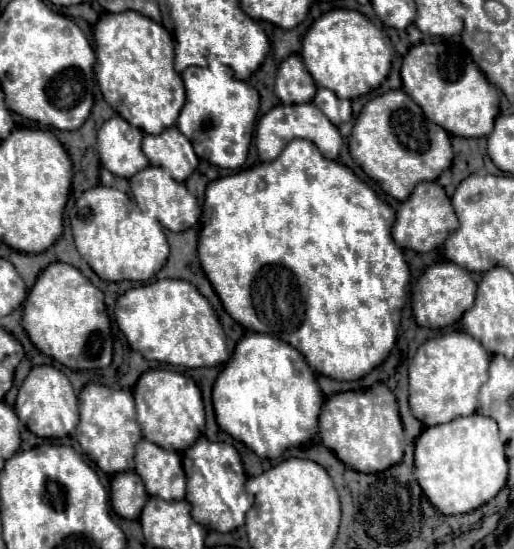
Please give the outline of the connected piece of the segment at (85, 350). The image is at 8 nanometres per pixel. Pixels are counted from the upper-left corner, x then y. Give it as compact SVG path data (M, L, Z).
M55 262L41 272L23 302L21 326L35 348L71 370L107 368L113 360L111 324L103 292L71 264Z

